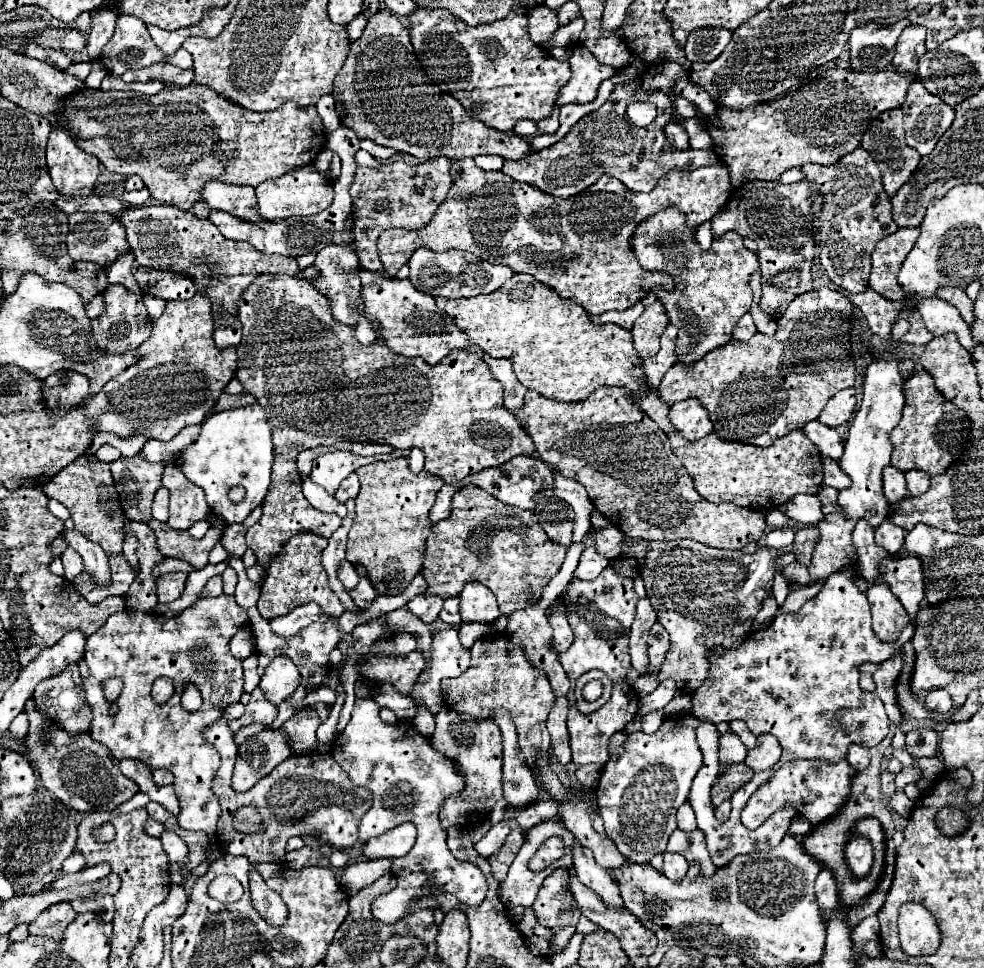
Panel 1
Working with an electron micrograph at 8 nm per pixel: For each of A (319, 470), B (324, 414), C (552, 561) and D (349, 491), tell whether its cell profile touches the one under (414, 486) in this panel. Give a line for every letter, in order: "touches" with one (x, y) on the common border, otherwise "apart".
A: touches (373, 462)
B: touches (434, 474)
C: touches (424, 546)
D: touches (359, 484)

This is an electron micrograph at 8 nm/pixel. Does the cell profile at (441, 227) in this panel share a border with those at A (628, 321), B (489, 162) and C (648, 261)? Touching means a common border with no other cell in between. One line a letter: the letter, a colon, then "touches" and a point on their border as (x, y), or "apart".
A: touches (615, 310)
B: touches (484, 169)
C: touches (658, 269)

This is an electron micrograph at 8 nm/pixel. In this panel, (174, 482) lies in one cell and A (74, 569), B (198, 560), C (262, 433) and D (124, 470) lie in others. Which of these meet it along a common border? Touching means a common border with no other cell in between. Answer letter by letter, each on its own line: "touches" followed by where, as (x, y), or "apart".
A: apart
B: touches (175, 528)
C: touches (195, 485)
D: touches (161, 476)

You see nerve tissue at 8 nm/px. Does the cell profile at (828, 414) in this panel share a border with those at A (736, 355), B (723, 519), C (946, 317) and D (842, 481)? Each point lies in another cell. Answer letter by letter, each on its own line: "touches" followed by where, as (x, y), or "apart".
A: touches (831, 397)
B: apart
C: apart
D: apart

